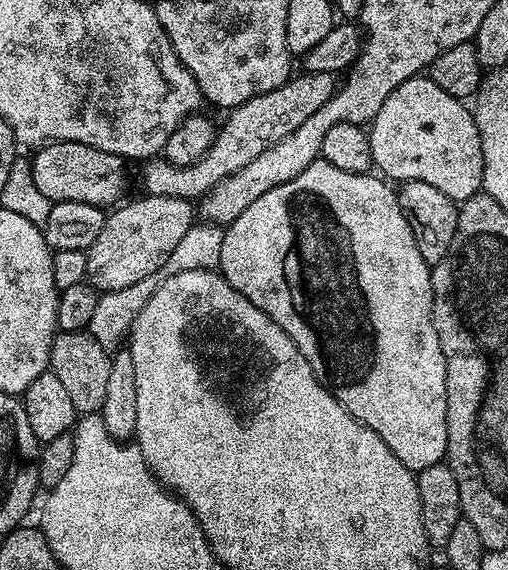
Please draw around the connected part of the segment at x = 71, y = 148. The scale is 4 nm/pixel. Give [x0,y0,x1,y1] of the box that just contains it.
[30,141,127,209]

